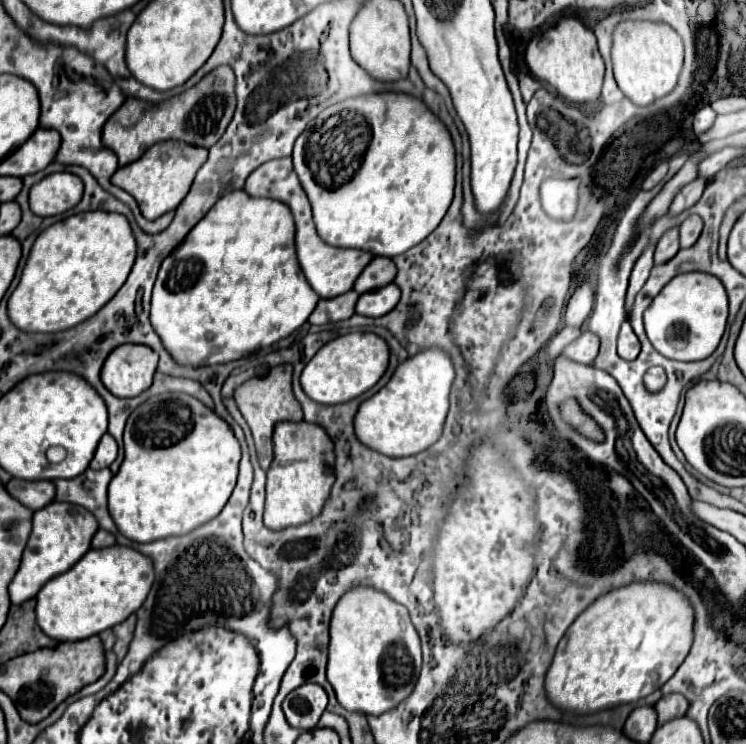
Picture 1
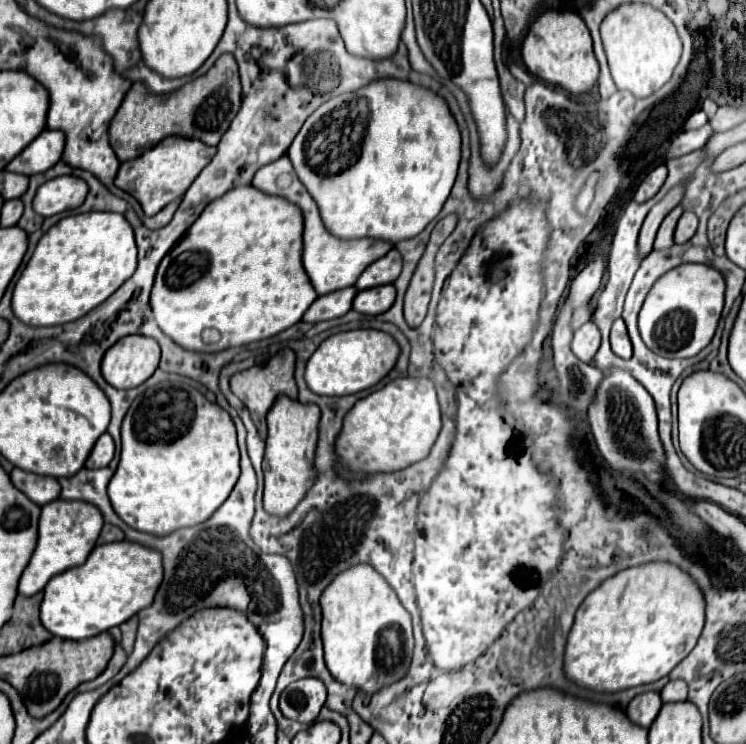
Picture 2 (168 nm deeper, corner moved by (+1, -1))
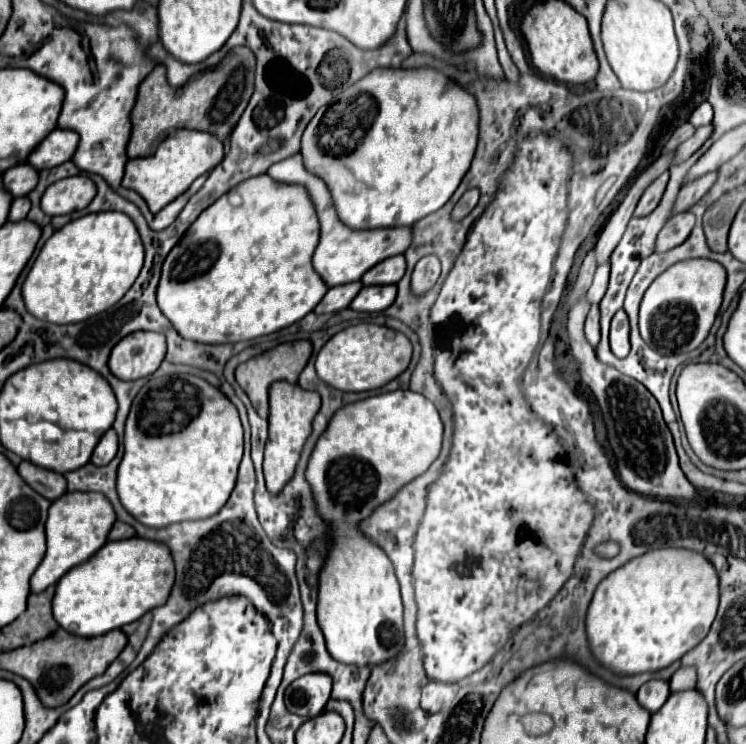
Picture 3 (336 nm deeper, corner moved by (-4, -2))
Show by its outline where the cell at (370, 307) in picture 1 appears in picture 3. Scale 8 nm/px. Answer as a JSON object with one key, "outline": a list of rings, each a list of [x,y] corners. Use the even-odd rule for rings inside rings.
{"outline":[[[374,285],[374,287],[362,287],[362,291],[352,301],[354,311],[364,313],[378,313],[388,309],[396,299],[396,285]]]}

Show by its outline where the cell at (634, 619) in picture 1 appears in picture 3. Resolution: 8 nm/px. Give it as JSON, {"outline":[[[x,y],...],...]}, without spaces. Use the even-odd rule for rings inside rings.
{"outline":[[[658,549],[632,559],[626,567],[612,571],[598,585],[586,615],[586,637],[594,659],[616,675],[630,677],[654,673],[682,659],[710,631],[718,609],[718,575],[708,559],[688,549]]]}

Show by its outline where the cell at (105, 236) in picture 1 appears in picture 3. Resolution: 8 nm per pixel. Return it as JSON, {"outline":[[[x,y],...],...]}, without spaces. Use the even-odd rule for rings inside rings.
{"outline":[[[90,213],[66,223],[44,243],[22,285],[22,299],[28,313],[40,321],[80,323],[118,303],[136,281],[142,263],[144,247],[128,215]]]}

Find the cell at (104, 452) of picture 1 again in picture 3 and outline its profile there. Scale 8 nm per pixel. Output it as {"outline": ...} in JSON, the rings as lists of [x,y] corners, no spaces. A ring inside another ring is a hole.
{"outline":[[[108,429],[104,433],[104,437],[100,439],[100,443],[96,445],[94,453],[92,453],[92,463],[94,465],[108,465],[118,453],[118,437],[116,437],[116,431],[114,429]]]}

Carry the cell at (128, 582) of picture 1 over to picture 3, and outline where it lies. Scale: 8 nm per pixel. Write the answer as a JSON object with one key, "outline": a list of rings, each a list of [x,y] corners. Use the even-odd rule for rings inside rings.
{"outline":[[[142,537],[108,541],[86,563],[72,567],[56,585],[52,613],[62,629],[80,637],[98,637],[138,621],[150,609],[166,603],[174,583],[170,551]]]}

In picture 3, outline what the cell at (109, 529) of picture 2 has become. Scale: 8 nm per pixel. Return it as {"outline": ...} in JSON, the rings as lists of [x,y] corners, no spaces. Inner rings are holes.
{"outline":[[[116,521],[112,531],[110,531],[110,535],[108,535],[108,539],[130,539],[134,535],[136,535],[136,531],[130,525],[126,525],[122,521]]]}

